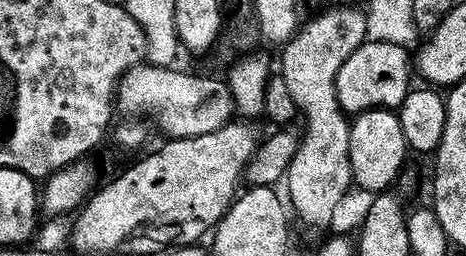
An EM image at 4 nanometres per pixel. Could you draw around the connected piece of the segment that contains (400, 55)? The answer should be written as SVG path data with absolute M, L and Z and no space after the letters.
M367 39L340 65L340 73L336 73L334 92L338 106L350 117L377 107L397 109L412 90L410 71L412 75L412 55L405 46Z

